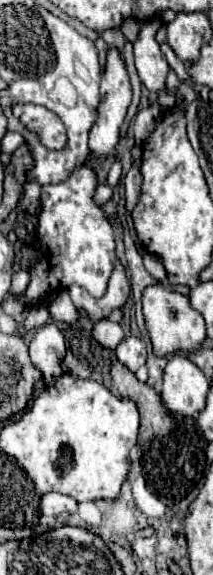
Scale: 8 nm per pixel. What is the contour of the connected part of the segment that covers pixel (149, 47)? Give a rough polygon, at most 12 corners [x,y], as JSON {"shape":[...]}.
{"shape":[[159,20],[141,24],[135,66],[149,92],[163,92],[169,64],[155,42]]}

